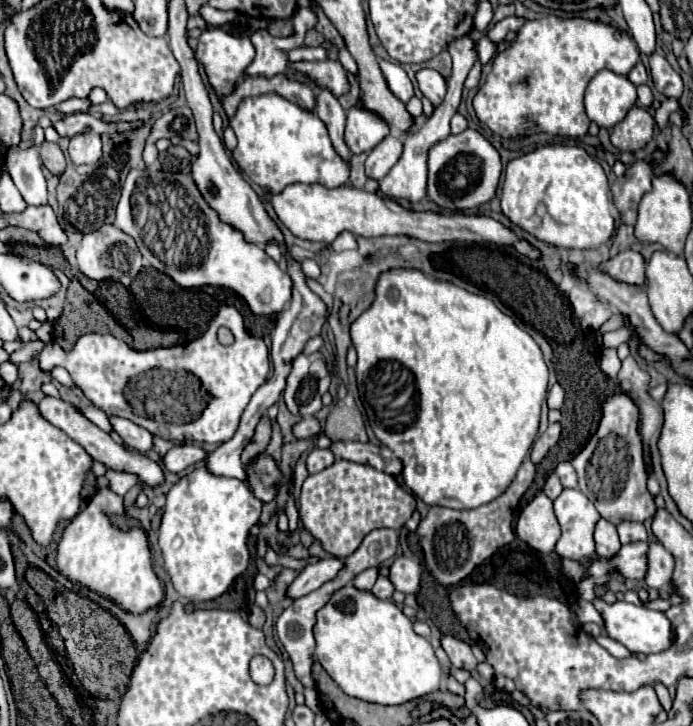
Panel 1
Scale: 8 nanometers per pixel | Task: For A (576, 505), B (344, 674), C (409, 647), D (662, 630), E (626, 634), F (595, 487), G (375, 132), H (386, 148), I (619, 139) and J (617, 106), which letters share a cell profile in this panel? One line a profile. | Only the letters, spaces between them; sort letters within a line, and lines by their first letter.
A
B C
D E
F
G
H
I
J

